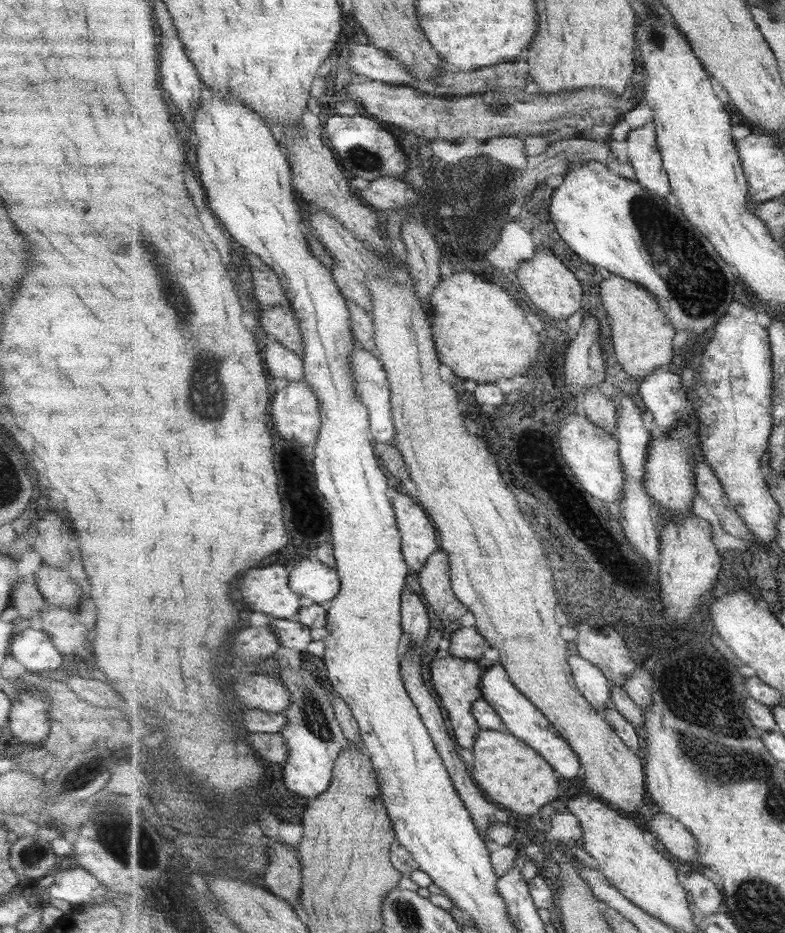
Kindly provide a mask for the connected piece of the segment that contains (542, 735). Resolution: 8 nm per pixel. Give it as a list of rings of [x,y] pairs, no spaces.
[[[494,663],[483,672],[481,683],[482,698],[474,702],[473,713],[483,729],[511,732],[517,738],[522,738],[529,746],[539,750],[555,770],[559,770],[562,778],[575,778],[582,768],[579,755],[571,748],[570,742],[557,730],[557,727],[547,718],[547,715],[527,698],[511,681],[510,674],[500,663]]]

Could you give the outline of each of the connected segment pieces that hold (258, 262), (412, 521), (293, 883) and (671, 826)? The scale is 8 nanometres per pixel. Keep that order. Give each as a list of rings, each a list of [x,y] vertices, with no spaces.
[[[240,246],[238,250],[244,253],[244,260],[250,266],[254,296],[258,299],[261,307],[289,306],[290,300],[287,298],[286,289],[277,272],[271,266],[267,266],[260,256],[245,250],[243,246]]]
[[[399,494],[392,499],[402,532],[402,549],[411,573],[419,574],[427,559],[439,552],[439,532],[434,519],[412,496]]]
[[[277,839],[273,840],[267,852],[270,863],[265,872],[266,887],[275,896],[288,900],[291,907],[302,913],[303,866],[295,845]]]
[[[658,809],[652,811],[649,822],[642,825],[651,832],[660,847],[668,856],[685,862],[696,860],[698,844],[695,835],[674,816]]]

